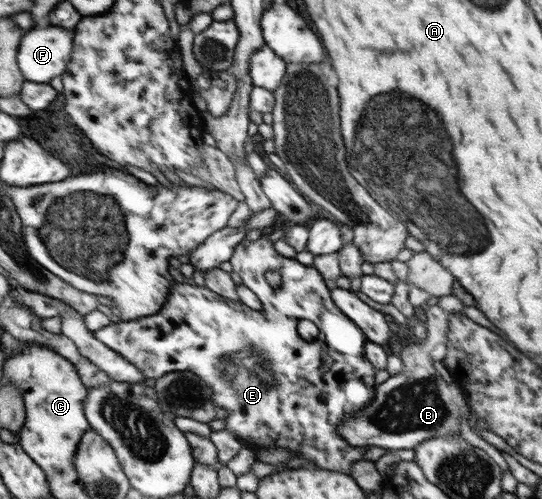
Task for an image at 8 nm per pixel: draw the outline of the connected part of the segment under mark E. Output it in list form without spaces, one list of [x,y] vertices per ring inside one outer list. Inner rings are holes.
[[[270,230],[263,231],[262,235],[255,242],[249,242],[245,238],[236,245],[234,251],[232,251],[231,260],[228,260],[230,266],[232,266],[232,272],[236,273],[238,277],[243,282],[243,286],[248,288],[252,293],[254,293],[262,308],[260,311],[252,310],[238,302],[232,302],[226,297],[220,296],[218,293],[211,292],[210,289],[204,286],[189,286],[188,284],[179,284],[174,282],[172,286],[171,296],[169,296],[168,303],[164,305],[160,313],[144,317],[142,319],[137,319],[136,321],[125,322],[121,320],[115,324],[104,327],[102,330],[97,330],[93,332],[95,337],[102,341],[107,347],[120,353],[126,360],[135,364],[140,370],[143,370],[144,377],[146,377],[146,382],[151,382],[154,378],[162,378],[170,372],[191,372],[197,378],[200,378],[206,386],[212,390],[211,399],[214,401],[216,406],[220,406],[227,411],[224,420],[224,430],[227,430],[230,434],[233,434],[238,438],[245,446],[249,448],[262,447],[262,448],[288,448],[291,450],[291,455],[300,455],[307,458],[312,462],[315,468],[321,468],[322,470],[328,470],[332,472],[340,472],[342,474],[349,475],[352,471],[353,462],[357,460],[362,460],[362,452],[364,452],[364,447],[352,447],[350,446],[337,431],[337,426],[343,422],[344,418],[349,418],[353,416],[355,412],[363,410],[369,402],[373,399],[374,392],[374,368],[370,366],[370,361],[365,357],[364,354],[364,343],[367,341],[367,337],[363,335],[354,322],[348,320],[347,316],[340,312],[339,308],[336,308],[334,300],[330,296],[330,286],[324,283],[324,280],[320,277],[320,274],[311,266],[302,266],[300,263],[296,262],[294,259],[283,258],[280,254],[274,251],[273,244],[269,241],[267,237],[270,234]],[[268,271],[274,271],[278,276],[280,276],[280,284],[276,288],[270,288],[270,286],[264,280],[264,273]],[[304,320],[308,320],[318,329],[318,336],[304,336],[304,332],[300,332],[300,324],[304,324]],[[322,352],[326,352],[334,364],[328,368],[328,372],[320,374],[320,356]]]

